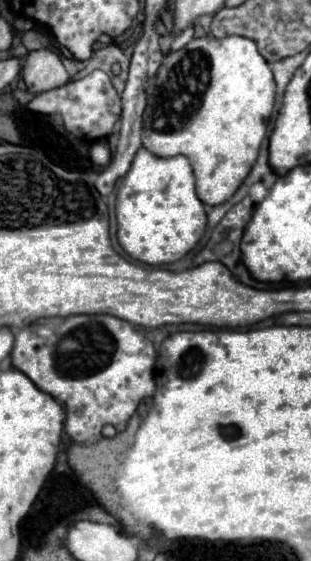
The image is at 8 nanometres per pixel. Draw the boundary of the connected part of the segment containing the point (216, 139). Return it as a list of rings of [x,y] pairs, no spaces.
[[[212,36],[194,38],[182,50],[168,52],[154,76],[154,88],[148,94],[148,106],[144,110],[142,144],[154,156],[188,156],[196,178],[198,198],[206,206],[220,206],[234,196],[256,162],[274,110],[274,94],[276,82],[268,62],[260,56],[252,40],[242,36],[226,36],[222,40]]]

